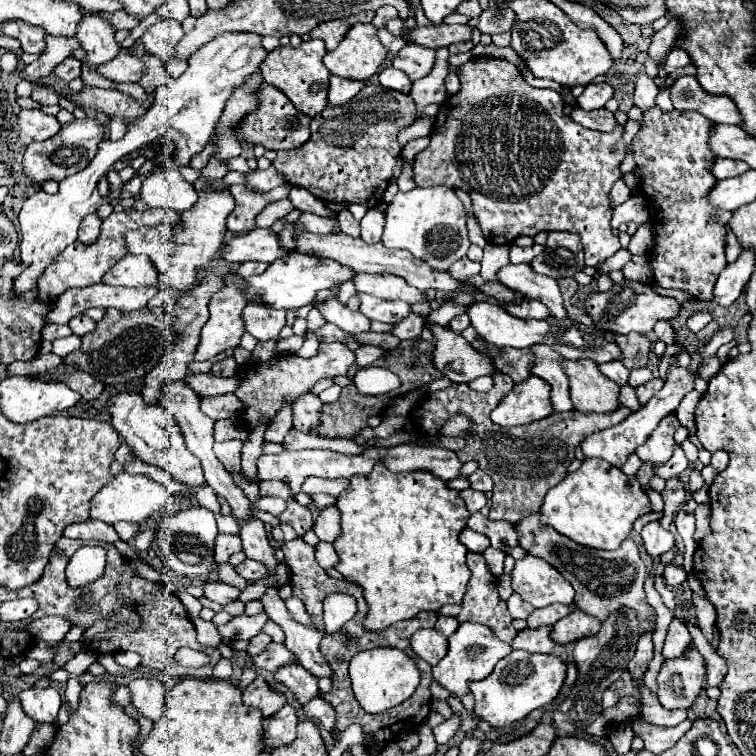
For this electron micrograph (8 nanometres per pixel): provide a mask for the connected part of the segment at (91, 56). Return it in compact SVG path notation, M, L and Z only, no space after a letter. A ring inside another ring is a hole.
M86 14L82 18L82 22L78 24L76 38L82 44L82 48L86 50L86 58L82 62L82 78L84 78L86 86L116 88L116 84L112 80L106 80L100 74L96 74L94 70L90 70L102 62L112 60L118 54L120 46L116 44L114 34L116 34L114 26L106 18L100 18L100 14Z

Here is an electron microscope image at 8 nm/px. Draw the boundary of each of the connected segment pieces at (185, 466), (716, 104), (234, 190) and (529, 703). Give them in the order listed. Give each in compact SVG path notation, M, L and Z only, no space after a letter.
M124 392L124 394L114 394L106 402L106 408L112 418L112 426L118 430L118 434L124 438L124 442L134 450L134 454L144 460L146 464L154 464L168 474L172 474L176 480L192 486L202 486L204 476L202 476L202 466L200 460L186 448L184 434L180 434L178 422L164 410L160 404L146 404L140 392Z
M680 76L670 84L670 98L676 110L694 110L712 122L740 126L740 112L728 96L712 96L702 90L696 76Z
M283 184L273 188L268 194L252 194L246 186L230 186L230 194L236 200L234 212L228 216L228 230L234 234L246 234L256 228L256 216L264 210L268 202L287 198L292 186Z
M512 650L502 658L494 672L478 682L470 682L470 690L476 698L476 714L484 718L492 728L510 726L526 718L532 710L552 702L566 678L566 664L554 654L532 654L526 650Z

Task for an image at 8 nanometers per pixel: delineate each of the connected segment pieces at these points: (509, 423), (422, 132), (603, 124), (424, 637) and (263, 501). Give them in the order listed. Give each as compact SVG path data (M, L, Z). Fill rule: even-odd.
M532 376L518 382L512 392L492 410L490 418L494 424L512 428L536 422L552 414L550 386L546 380Z
M422 116L420 120L416 118L412 126L408 126L408 128L404 128L404 130L398 132L398 142L404 146L404 144L406 144L408 140L412 140L412 138L428 136L430 130L432 130L432 126L434 126L434 118L430 118L430 116Z
M566 88L564 100L574 106L574 110L572 110L570 116L572 116L572 120L580 122L580 126L594 128L594 130L600 130L600 132L612 132L612 130L618 126L618 122L616 122L616 118L614 118L614 112L610 112L610 110L606 110L606 108L600 108L600 110L594 110L594 112L584 112L584 110L580 110L580 108L576 106L576 100L574 100L574 96L570 94L568 88Z
M418 630L410 638L410 646L416 652L416 656L426 660L430 666L440 662L448 650L446 638L436 630Z
M268 496L268 498L260 498L258 500L258 508L268 510L274 516L280 516L286 510L286 502L282 502L282 498L270 498Z

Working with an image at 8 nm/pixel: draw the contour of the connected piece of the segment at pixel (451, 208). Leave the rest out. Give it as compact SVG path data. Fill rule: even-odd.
M444 184L398 192L386 208L382 244L388 248L408 250L412 256L424 260L434 270L446 272L456 260L464 258L470 248L464 206L458 200L456 192Z

